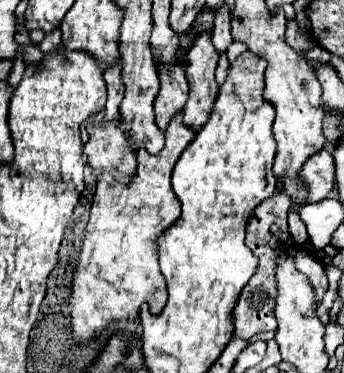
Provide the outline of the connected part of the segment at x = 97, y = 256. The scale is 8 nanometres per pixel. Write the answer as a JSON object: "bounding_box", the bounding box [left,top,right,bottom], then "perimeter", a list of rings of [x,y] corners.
{"bounding_box":[71,112,195,342],"perimeter":[[[177,112],[167,124],[165,148],[159,154],[147,154],[145,148],[139,148],[139,166],[129,184],[121,184],[109,174],[99,176],[71,288],[71,324],[75,340],[87,342],[113,320],[135,318],[143,302],[149,302],[150,312],[155,315],[164,308],[168,293],[157,264],[155,236],[179,218],[181,202],[173,192],[171,172],[193,136],[195,130],[183,124],[183,112]]]}

